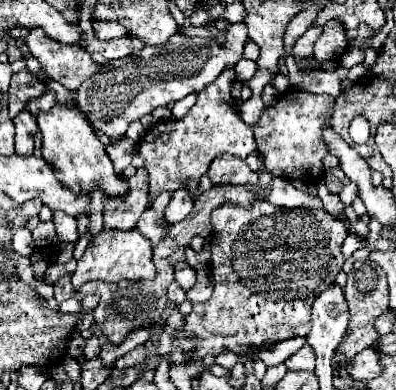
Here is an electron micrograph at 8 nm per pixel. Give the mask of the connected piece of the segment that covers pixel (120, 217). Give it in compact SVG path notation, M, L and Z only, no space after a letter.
M145 168L137 169L137 173L129 179L129 187L131 191L125 199L105 199L105 229L135 229L139 215L151 207L148 173Z

